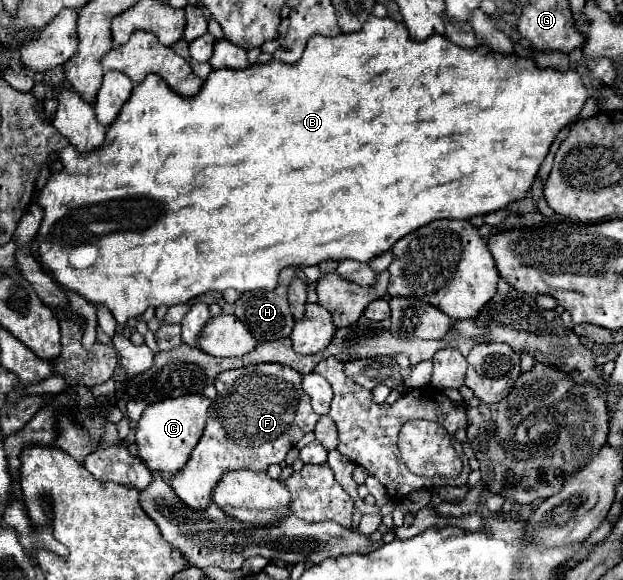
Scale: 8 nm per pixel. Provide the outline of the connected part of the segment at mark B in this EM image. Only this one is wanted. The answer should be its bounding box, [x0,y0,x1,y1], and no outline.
[35,16,589,324]

